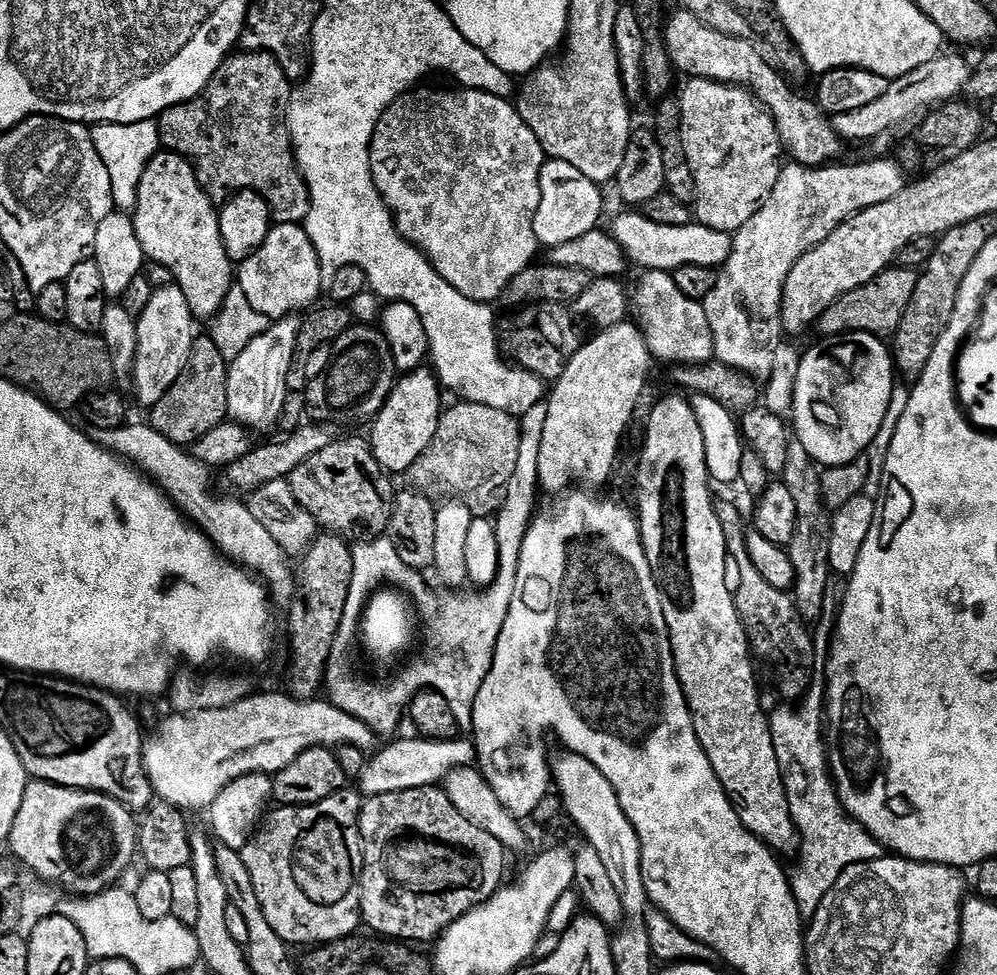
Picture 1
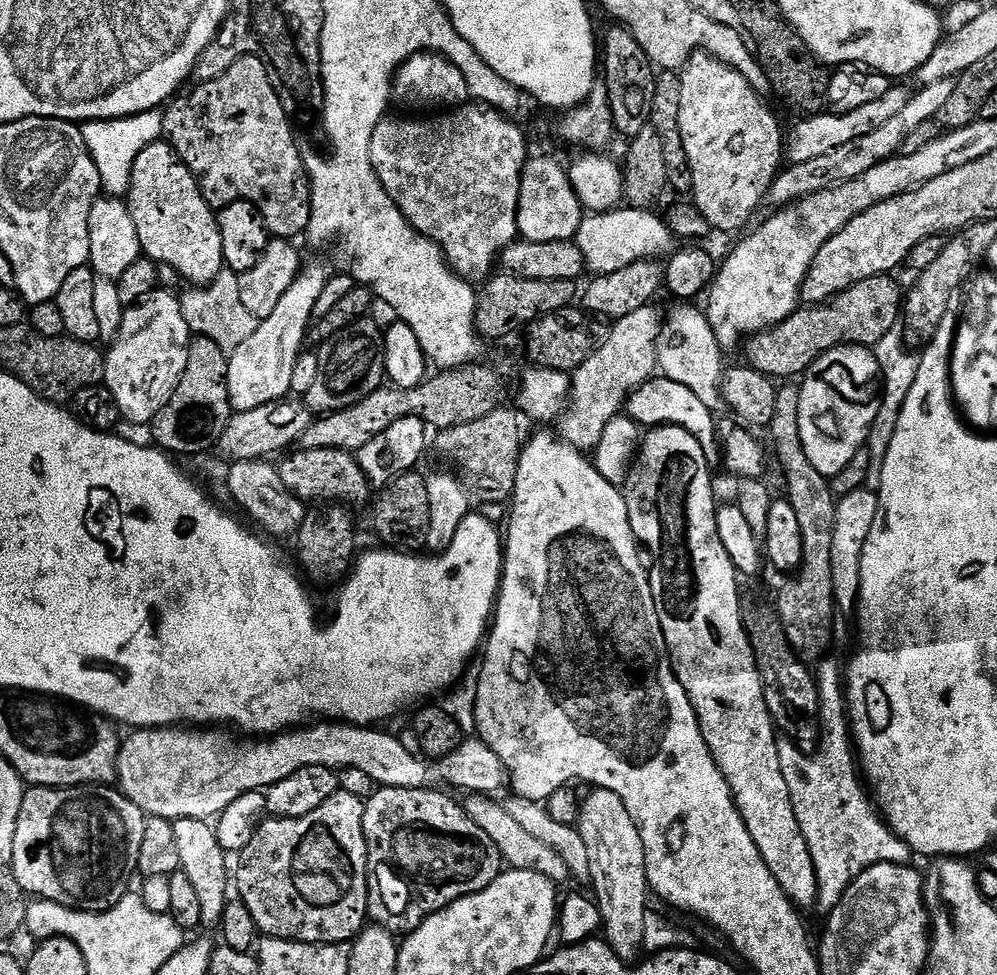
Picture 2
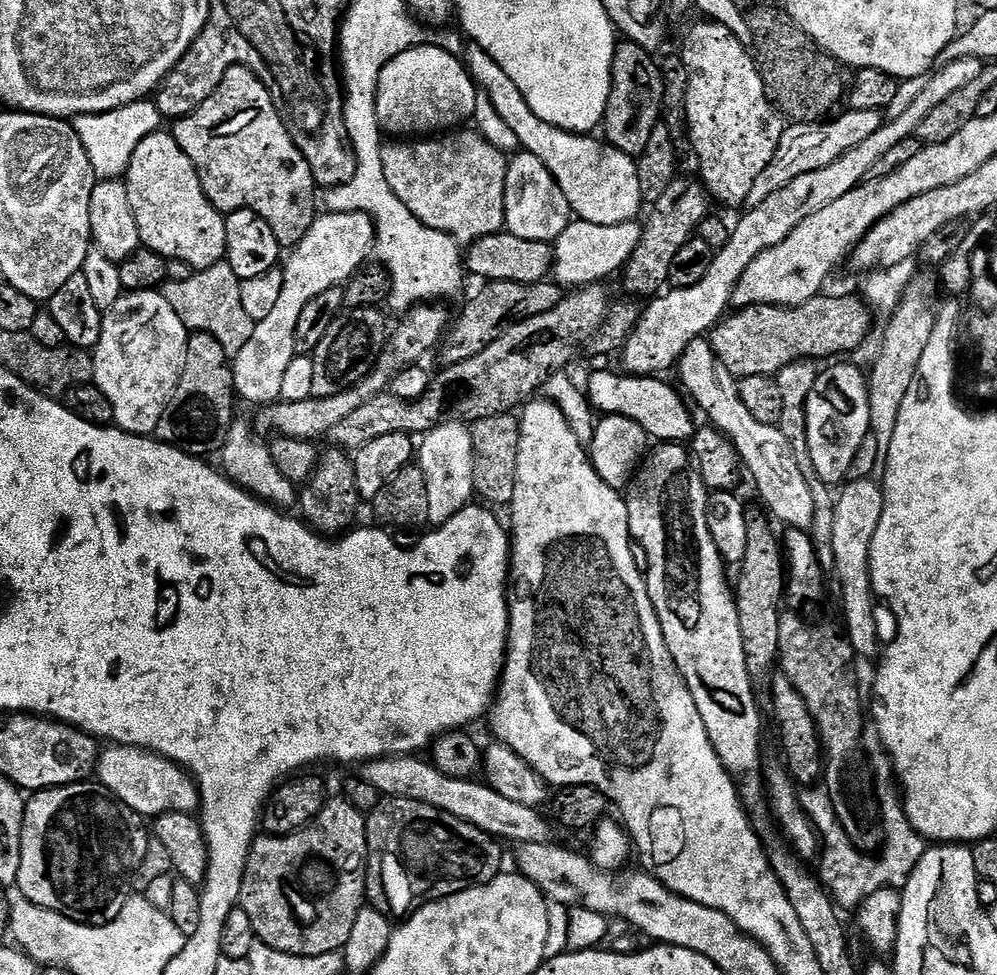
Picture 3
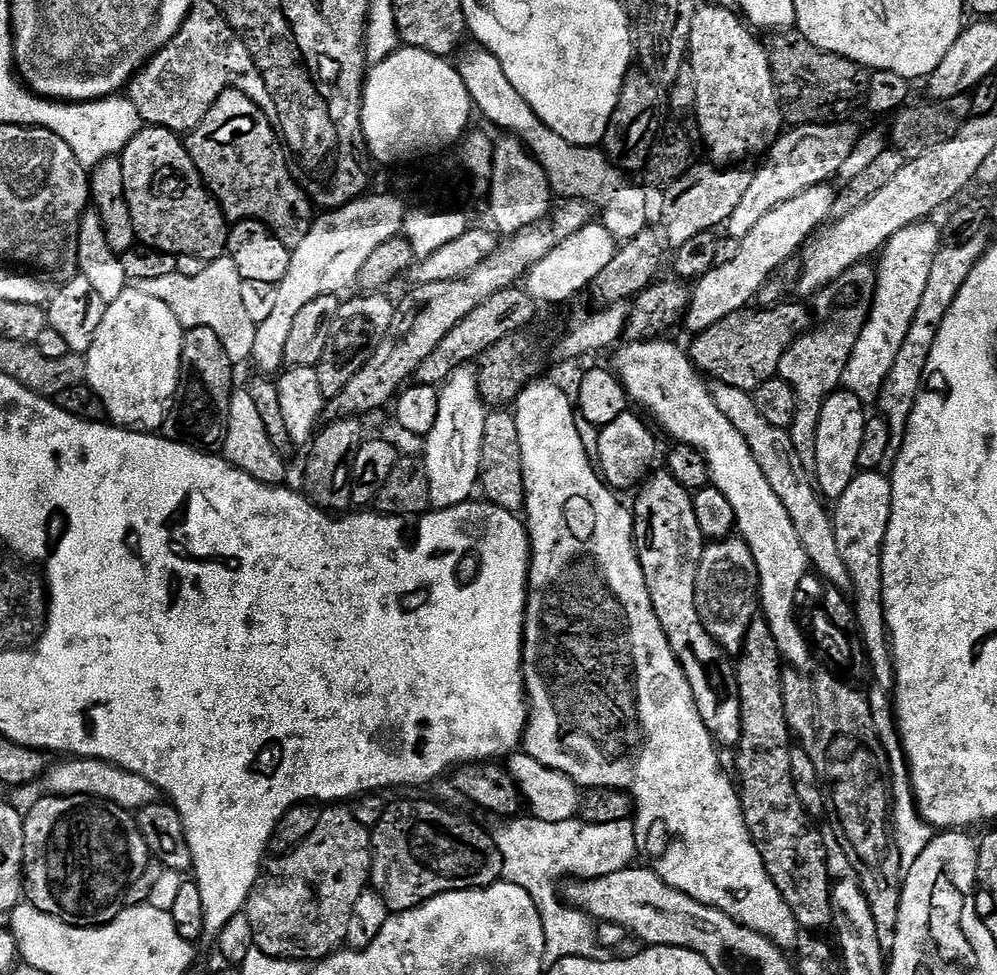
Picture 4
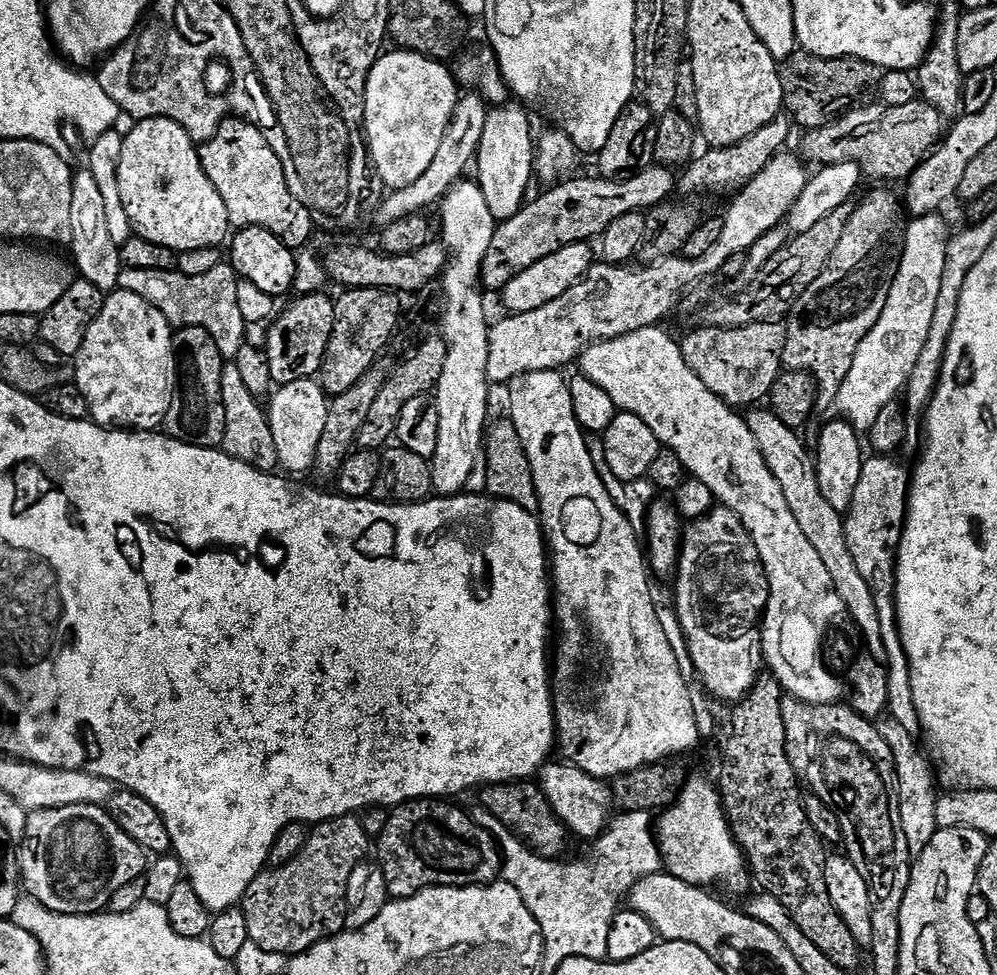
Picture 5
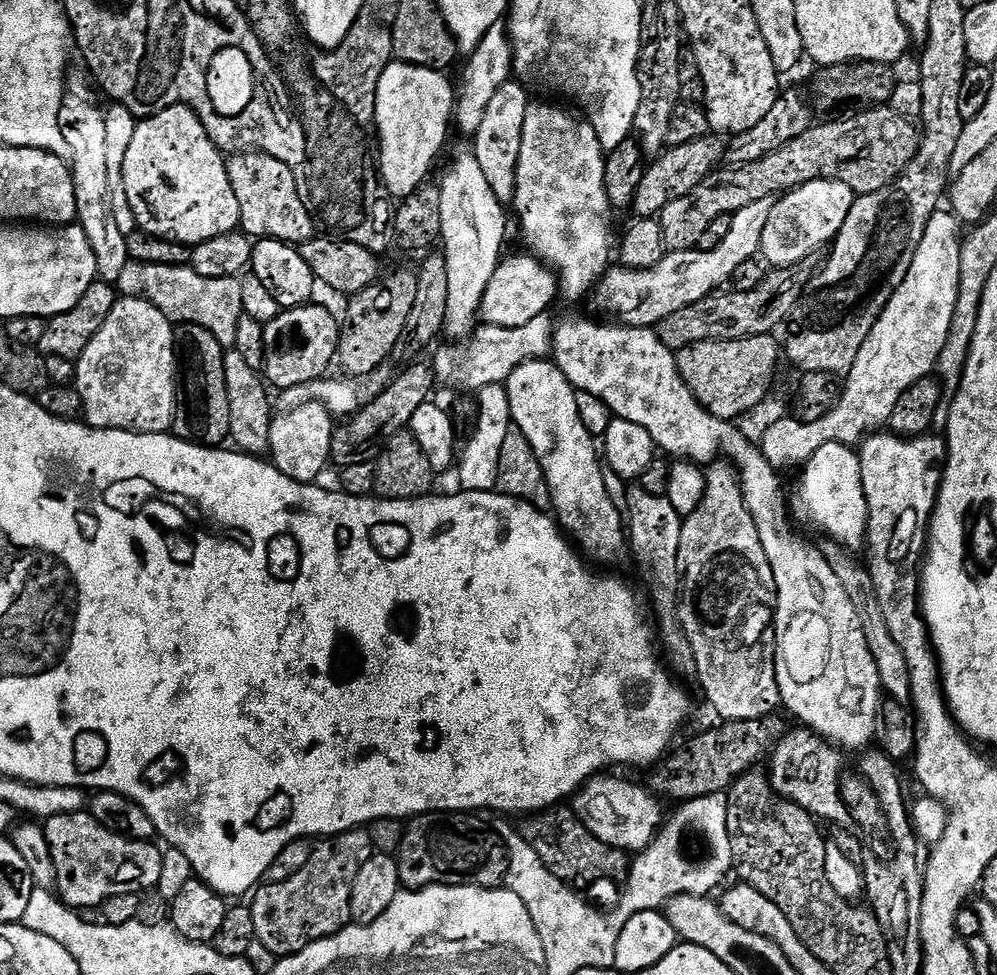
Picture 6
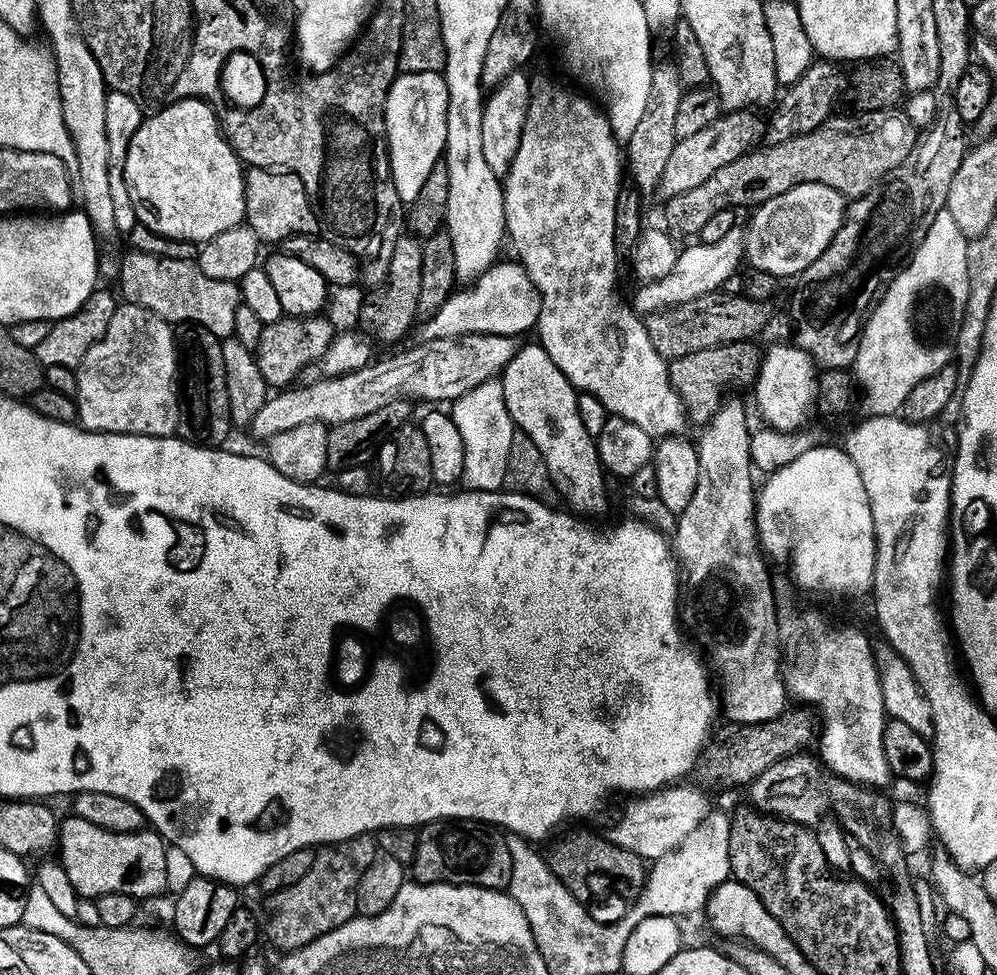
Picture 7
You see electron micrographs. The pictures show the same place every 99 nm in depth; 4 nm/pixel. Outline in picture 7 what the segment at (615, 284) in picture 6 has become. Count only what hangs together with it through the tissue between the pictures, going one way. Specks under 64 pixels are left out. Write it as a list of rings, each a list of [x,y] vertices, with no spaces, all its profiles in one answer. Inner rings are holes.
[[[739,231],[731,232],[722,242],[717,244],[693,243],[693,248],[688,248],[676,257],[674,270],[654,284],[643,285],[636,296],[634,308],[641,317],[653,316],[655,312],[664,312],[667,308],[677,308],[686,302],[694,302],[703,296],[710,296],[719,292],[724,283],[742,268],[744,255],[743,237]]]

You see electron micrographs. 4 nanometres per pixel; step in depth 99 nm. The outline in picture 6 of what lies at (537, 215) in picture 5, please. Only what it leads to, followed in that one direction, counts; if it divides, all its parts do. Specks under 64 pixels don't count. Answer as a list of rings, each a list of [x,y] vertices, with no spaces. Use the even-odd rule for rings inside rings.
[[[712,134],[686,142],[685,145],[674,145],[661,152],[645,167],[644,177],[636,188],[635,215],[640,218],[659,217],[661,210],[670,202],[674,202],[674,198],[683,198],[685,194],[690,194],[690,190],[694,190],[698,182],[705,180],[711,172],[717,171],[725,156],[725,141]]]

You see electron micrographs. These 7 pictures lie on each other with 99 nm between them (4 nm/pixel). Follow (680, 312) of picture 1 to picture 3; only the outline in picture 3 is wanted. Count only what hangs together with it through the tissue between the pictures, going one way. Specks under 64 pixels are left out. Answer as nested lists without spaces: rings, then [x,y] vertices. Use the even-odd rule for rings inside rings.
[[[707,339],[694,340],[686,346],[678,361],[679,372],[701,410],[708,415],[707,423],[723,432],[736,447],[747,475],[748,472],[752,475],[771,515],[788,528],[811,529],[816,513],[814,494],[810,494],[808,479],[806,474],[802,474],[802,466],[798,466],[798,458],[794,458],[790,441],[779,426],[758,422],[758,418],[750,414],[746,402],[742,402],[740,397],[737,377],[732,376],[726,366],[722,366]]]

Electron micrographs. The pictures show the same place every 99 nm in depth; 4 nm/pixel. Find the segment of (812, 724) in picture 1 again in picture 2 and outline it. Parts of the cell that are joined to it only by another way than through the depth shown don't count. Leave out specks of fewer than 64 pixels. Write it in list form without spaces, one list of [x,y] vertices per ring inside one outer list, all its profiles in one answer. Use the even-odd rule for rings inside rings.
[[[824,658],[815,669],[816,689],[820,699],[820,747],[809,754],[798,750],[794,742],[787,738],[777,739],[778,758],[782,762],[782,778],[790,786],[790,802],[794,802],[794,814],[802,834],[806,834],[806,846],[810,846],[810,858],[814,858],[814,870],[818,874],[819,907],[824,910],[835,908],[836,903],[846,894],[857,878],[870,866],[879,864],[908,864],[914,853],[901,836],[888,827],[887,820],[870,799],[854,755],[854,732],[850,727],[850,717],[846,707],[846,680],[842,675],[842,664]]]

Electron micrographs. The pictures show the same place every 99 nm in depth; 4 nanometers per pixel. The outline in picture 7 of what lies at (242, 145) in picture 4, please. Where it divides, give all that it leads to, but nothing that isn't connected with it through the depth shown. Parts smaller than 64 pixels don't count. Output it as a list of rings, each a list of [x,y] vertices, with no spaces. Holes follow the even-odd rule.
[[[248,168],[246,186],[246,224],[265,245],[283,245],[295,236],[320,236],[322,221],[302,186],[302,178],[270,168]]]

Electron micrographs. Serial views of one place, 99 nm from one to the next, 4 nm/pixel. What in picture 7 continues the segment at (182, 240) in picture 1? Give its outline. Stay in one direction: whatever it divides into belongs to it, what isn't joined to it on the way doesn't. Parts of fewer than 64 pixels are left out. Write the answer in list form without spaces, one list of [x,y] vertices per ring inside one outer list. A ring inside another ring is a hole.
[[[179,100],[161,107],[157,116],[149,115],[134,134],[124,167],[130,202],[134,202],[136,219],[150,230],[175,240],[189,240],[203,246],[220,234],[234,230],[246,220],[245,165],[236,155],[220,127],[216,110],[205,100]]]

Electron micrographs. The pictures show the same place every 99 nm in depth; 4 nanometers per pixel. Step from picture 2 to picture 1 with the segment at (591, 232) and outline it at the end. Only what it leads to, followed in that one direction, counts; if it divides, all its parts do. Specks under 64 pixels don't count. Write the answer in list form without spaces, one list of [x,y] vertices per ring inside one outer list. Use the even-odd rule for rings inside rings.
[[[626,210],[610,226],[612,236],[623,248],[625,257],[647,271],[675,272],[682,266],[706,266],[719,269],[732,253],[732,237],[699,222],[684,226],[664,226],[650,221],[642,212]]]

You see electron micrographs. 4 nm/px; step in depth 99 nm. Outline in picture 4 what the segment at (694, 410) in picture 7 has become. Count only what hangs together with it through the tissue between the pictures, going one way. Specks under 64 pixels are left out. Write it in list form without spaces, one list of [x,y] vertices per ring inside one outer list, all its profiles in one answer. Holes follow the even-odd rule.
[[[780,303],[764,306],[768,308],[756,308],[757,306],[743,308],[734,314],[726,314],[726,318],[722,318],[722,322],[714,322],[714,326],[710,326],[705,332],[695,333],[691,337],[692,348],[690,347],[693,364],[701,373],[707,374],[709,377],[712,375],[713,381],[734,386],[743,392],[755,393],[756,388],[762,386],[762,382],[773,379],[779,373],[782,354],[786,354],[786,350],[790,350],[794,341],[810,328],[810,323],[808,324],[809,309],[807,312],[800,304]]]

